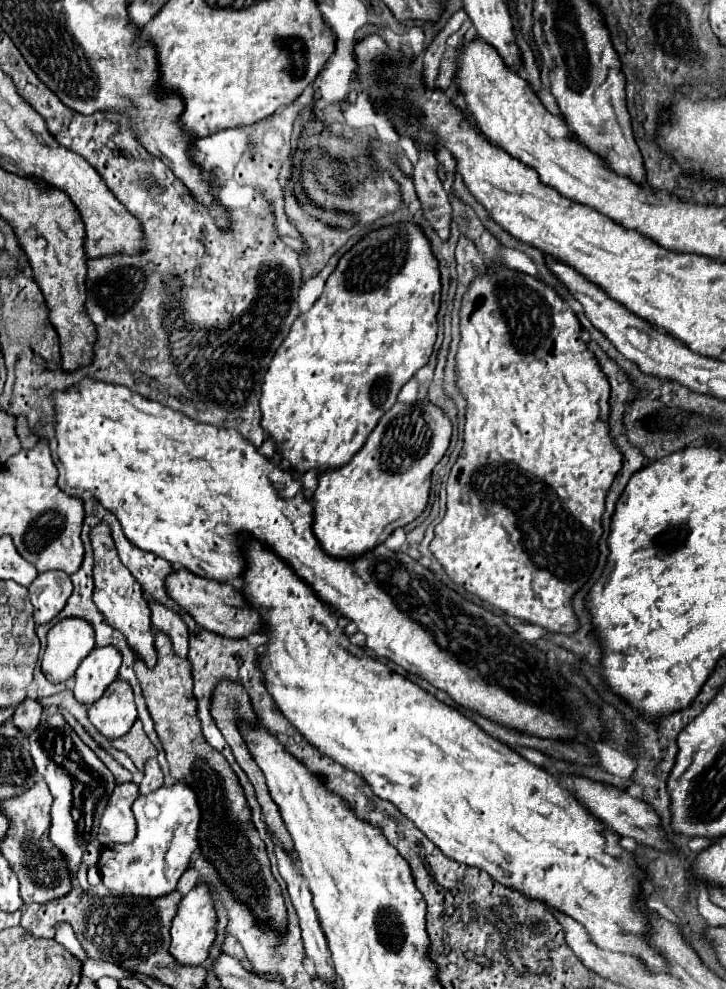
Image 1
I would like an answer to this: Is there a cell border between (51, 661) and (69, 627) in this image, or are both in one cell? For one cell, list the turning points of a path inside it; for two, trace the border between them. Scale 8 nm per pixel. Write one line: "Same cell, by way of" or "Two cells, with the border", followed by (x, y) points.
Same cell, by way of (68, 648)

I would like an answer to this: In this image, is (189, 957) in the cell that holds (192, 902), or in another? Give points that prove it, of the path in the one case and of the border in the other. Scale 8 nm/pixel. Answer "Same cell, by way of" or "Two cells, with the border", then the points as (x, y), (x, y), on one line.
Same cell, by way of (194, 941)

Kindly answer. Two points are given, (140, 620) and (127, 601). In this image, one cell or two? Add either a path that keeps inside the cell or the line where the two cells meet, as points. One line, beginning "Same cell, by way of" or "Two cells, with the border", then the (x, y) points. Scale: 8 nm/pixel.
Same cell, by way of (135, 609)

